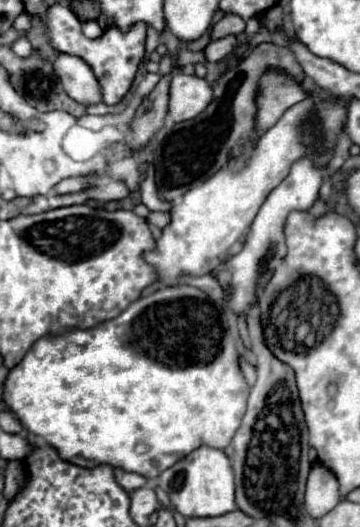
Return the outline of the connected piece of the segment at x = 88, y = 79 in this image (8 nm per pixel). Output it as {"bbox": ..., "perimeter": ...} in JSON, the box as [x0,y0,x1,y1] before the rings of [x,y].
{"bbox":[54,54,102,104],"perimeter":[[[58,54],[54,60],[54,72],[60,78],[66,94],[80,104],[96,104],[102,100],[98,80],[90,66],[78,56]]]}

